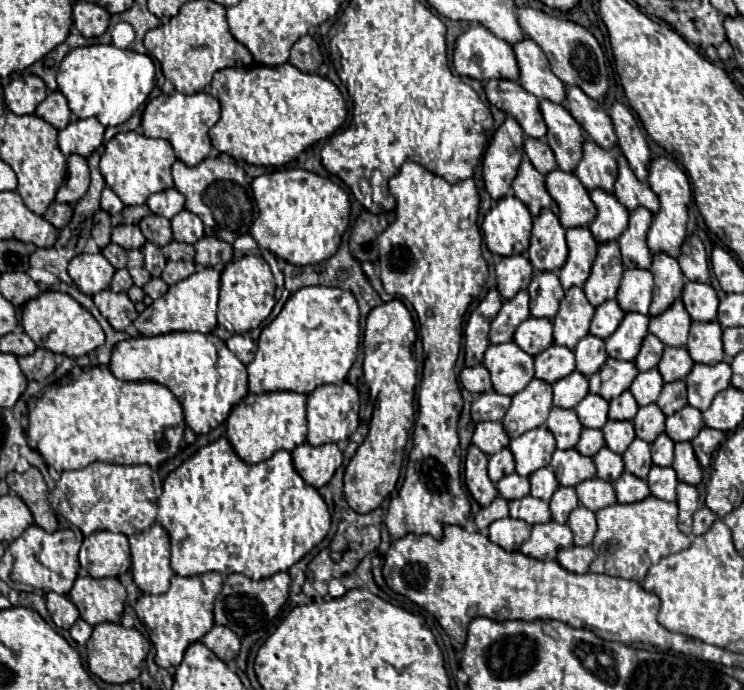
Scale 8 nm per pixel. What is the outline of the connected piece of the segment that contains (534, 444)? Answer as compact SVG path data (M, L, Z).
M545 426L529 430L509 444L515 456L515 472L519 476L531 476L535 470L549 466L555 452L555 438Z

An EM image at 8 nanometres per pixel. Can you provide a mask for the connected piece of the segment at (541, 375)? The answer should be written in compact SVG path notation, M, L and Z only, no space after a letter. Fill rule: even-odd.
M551 344L547 350L535 356L535 378L555 384L575 370L575 356L569 348Z

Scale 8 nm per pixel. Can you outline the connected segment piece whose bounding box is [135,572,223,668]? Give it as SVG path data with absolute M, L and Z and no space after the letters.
M205 572L199 576L173 576L165 594L143 594L135 604L139 620L149 628L149 638L157 650L155 662L163 668L179 666L189 644L201 640L213 628L213 602L221 592L223 576L219 572Z

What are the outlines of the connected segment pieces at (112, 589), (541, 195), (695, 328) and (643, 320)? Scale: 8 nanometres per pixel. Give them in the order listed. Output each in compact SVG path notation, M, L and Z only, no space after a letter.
M81 574L71 592L71 602L77 606L81 618L91 626L101 622L119 622L125 606L125 586L117 578L93 578Z
M527 156L523 158L517 178L513 180L513 192L527 206L527 210L531 212L533 218L539 216L541 208L551 208L555 214L559 214L555 200L549 196L549 192L545 188L545 176L533 168L533 164L527 160Z
M693 322L687 342L687 352L697 364L717 364L725 360L719 322Z
M637 312L625 314L619 328L605 340L607 356L615 360L633 362L635 356L639 354L643 338L647 336L647 326L649 326L649 316Z

